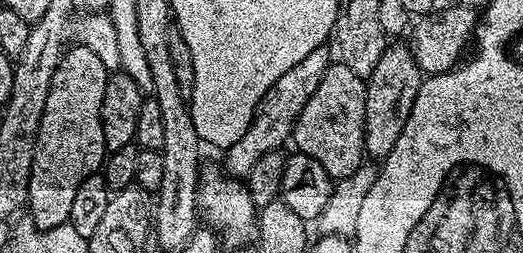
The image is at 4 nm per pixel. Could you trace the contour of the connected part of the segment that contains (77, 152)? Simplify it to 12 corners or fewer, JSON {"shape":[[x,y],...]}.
{"shape":[[69,45],[50,80],[26,193],[67,223],[106,161],[109,73]]}

